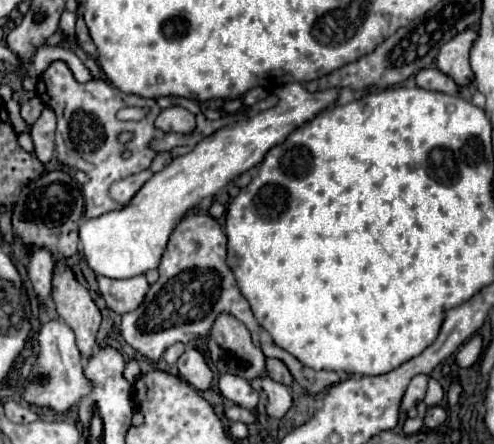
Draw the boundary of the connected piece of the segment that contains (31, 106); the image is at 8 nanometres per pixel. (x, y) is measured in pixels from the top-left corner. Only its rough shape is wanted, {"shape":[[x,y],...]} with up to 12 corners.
{"shape":[[38,97],[22,105],[20,113],[28,127],[36,123],[44,105]]}

